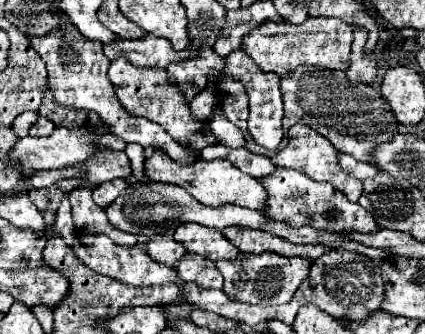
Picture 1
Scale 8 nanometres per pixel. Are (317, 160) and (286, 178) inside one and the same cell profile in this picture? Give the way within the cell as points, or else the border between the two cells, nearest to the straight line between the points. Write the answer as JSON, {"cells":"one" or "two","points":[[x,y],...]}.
{"cells":"two","points":[[277,168],[301,171],[308,175],[310,179],[314,179],[314,181],[327,181],[335,187],[335,190],[343,191],[350,201],[358,202]]}

